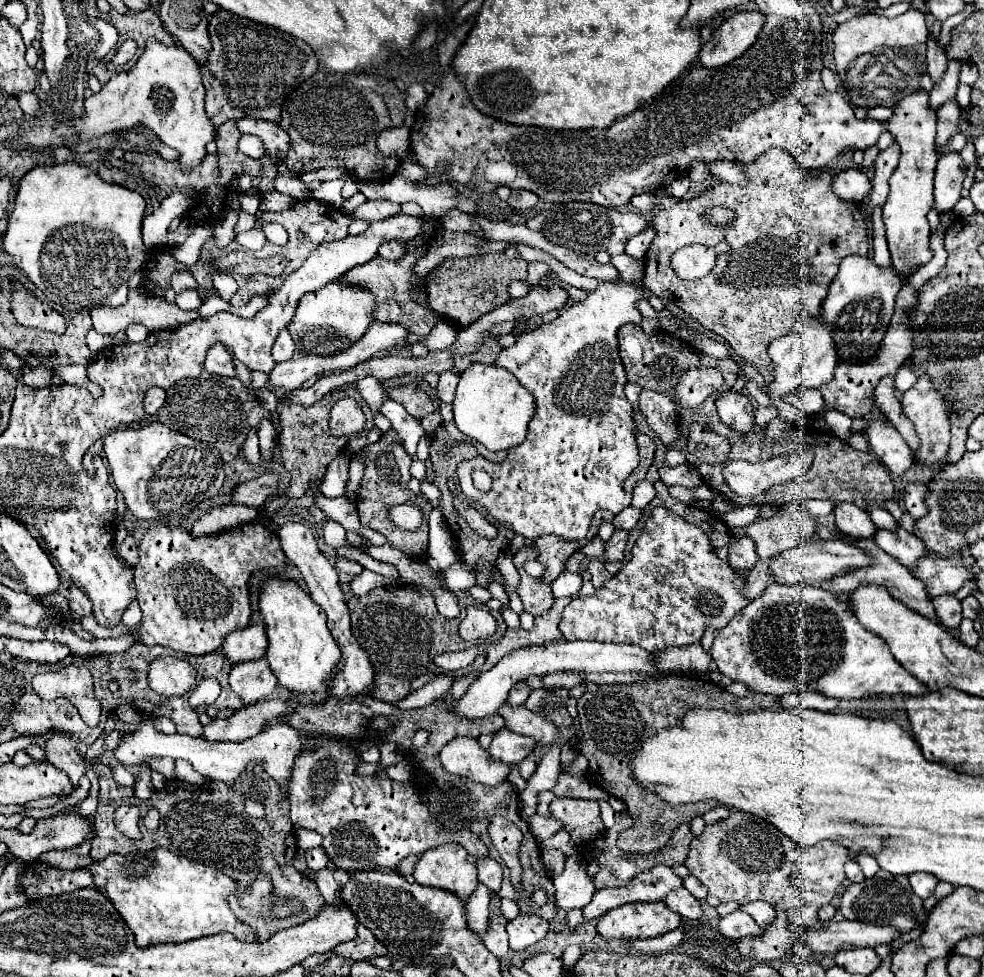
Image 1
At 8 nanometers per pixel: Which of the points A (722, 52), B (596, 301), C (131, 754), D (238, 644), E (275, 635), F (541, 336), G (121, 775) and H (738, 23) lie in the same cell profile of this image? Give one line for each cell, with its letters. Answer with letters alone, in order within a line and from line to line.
A H
B F
C
D
E
G

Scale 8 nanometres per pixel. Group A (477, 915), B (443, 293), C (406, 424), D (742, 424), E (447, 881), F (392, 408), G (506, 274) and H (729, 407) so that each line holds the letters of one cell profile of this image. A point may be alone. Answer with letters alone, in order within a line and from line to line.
A
B G
C F
D H
E

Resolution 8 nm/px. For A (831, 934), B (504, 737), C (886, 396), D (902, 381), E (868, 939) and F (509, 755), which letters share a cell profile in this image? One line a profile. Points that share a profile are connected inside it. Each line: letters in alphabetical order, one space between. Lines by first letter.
A E
B F
C
D

